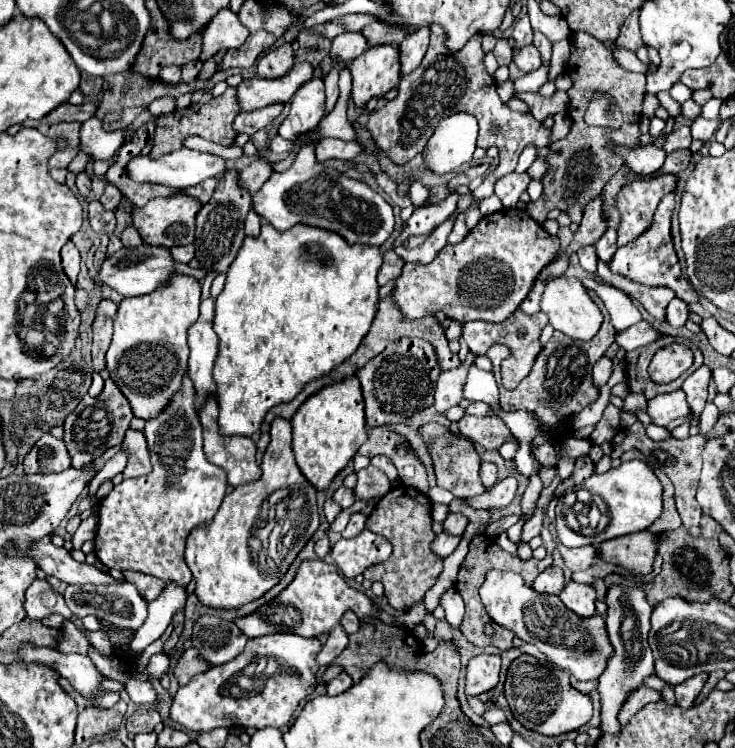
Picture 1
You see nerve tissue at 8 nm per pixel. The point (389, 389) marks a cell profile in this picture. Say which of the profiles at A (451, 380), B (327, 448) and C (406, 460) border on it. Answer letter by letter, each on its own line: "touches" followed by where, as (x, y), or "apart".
A: touches (434, 387)
B: touches (363, 400)
C: touches (379, 425)

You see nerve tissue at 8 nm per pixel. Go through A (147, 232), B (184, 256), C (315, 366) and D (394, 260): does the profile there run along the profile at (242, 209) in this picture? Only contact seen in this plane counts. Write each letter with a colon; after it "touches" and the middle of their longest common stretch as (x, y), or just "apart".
A: touches (195, 223)
B: touches (194, 250)
C: touches (236, 255)
D: apart

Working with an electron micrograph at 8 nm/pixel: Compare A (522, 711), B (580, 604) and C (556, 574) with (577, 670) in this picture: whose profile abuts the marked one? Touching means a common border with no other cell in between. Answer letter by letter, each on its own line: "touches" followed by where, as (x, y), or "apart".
A: touches (559, 666)
B: touches (572, 611)
C: touches (543, 593)

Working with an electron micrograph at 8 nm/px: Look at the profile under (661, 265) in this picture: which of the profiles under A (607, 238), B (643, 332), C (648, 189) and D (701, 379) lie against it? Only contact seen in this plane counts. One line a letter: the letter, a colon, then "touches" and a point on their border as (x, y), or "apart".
A: touches (613, 255)
B: apart
C: touches (651, 220)
D: apart

